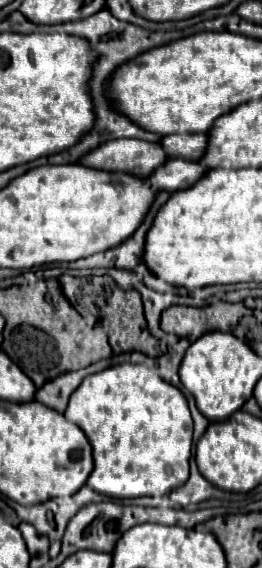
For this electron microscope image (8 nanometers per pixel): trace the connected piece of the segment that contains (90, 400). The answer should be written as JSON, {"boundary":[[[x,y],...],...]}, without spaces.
{"boundary":[[[120,364],[120,366],[112,366],[112,368],[106,368],[106,370],[98,372],[98,374],[92,374],[88,378],[84,378],[84,382],[80,384],[80,388],[70,396],[70,402],[68,402],[68,408],[66,408],[64,416],[68,420],[72,420],[74,424],[78,424],[84,430],[86,438],[90,440],[90,444],[92,444],[94,470],[90,472],[88,482],[86,482],[92,490],[96,490],[96,492],[100,492],[104,496],[110,496],[110,498],[166,496],[172,488],[182,486],[188,480],[188,462],[190,462],[190,456],[192,456],[192,452],[190,452],[190,448],[192,448],[192,416],[190,416],[190,410],[188,410],[188,402],[186,402],[184,394],[176,386],[160,380],[160,376],[152,368],[148,368],[144,364]]]}

